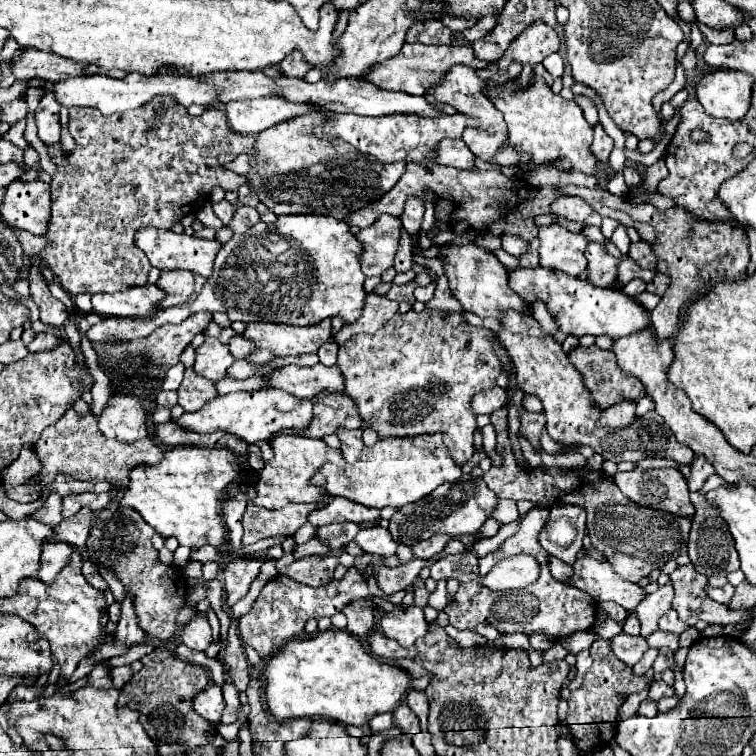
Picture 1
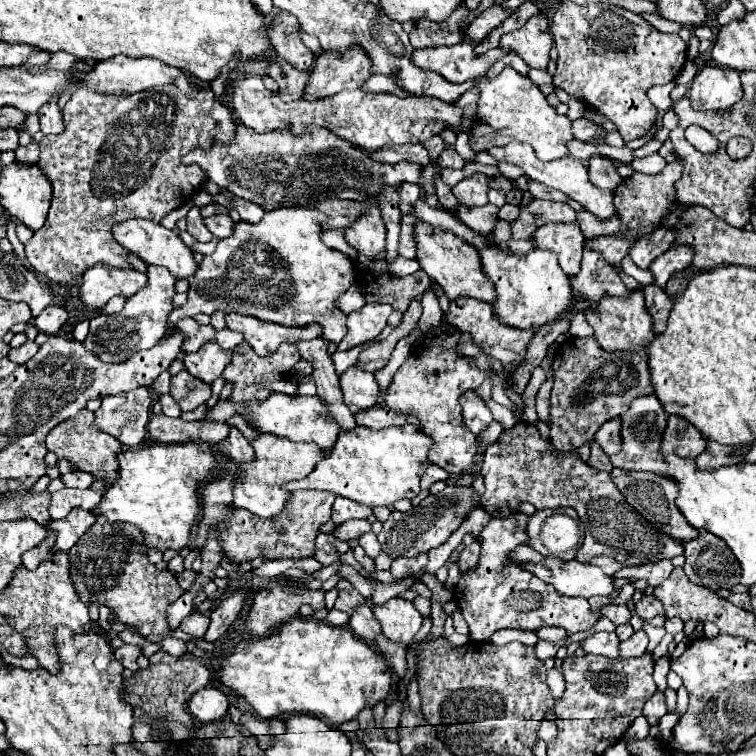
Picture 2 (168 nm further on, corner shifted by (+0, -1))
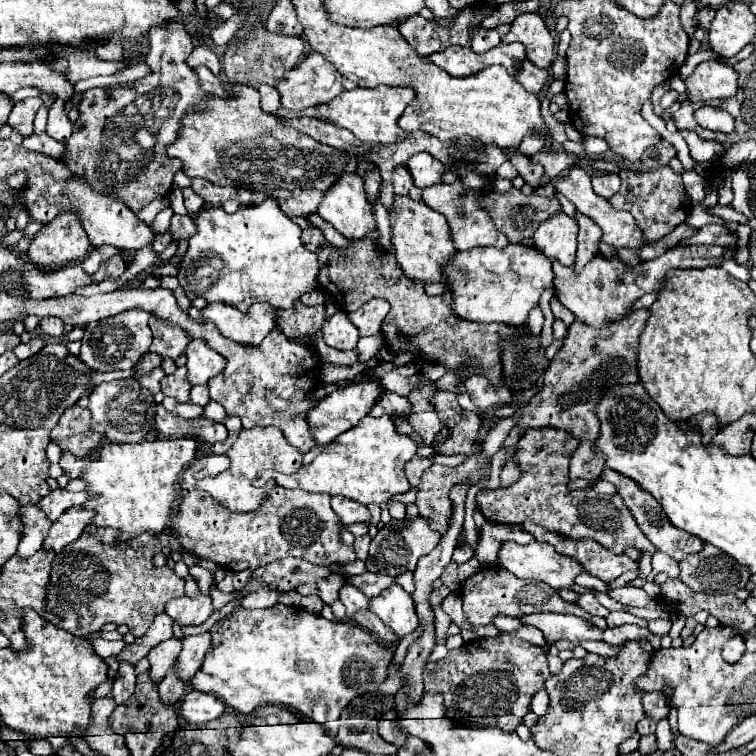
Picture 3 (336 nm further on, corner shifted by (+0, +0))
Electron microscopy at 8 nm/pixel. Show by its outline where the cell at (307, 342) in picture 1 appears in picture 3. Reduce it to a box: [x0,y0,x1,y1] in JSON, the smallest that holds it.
[202,303,278,345]

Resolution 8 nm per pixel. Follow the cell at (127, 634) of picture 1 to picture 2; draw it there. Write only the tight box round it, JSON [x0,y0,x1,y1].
[114,644,140,672]

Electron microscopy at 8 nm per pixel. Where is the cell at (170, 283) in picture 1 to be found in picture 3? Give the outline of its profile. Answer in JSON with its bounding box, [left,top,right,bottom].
[80,309,154,371]

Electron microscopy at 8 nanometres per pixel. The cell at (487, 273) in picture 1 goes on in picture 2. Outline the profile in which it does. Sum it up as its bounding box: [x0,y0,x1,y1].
[414,220,494,302]

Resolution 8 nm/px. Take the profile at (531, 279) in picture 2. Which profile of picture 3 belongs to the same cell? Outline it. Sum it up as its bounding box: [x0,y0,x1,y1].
[446,243,554,325]

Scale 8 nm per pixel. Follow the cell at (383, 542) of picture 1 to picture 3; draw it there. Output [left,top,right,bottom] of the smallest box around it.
[354,535,372,559]

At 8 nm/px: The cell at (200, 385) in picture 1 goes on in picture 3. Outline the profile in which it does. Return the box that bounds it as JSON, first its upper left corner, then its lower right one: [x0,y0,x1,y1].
[160,367,192,403]

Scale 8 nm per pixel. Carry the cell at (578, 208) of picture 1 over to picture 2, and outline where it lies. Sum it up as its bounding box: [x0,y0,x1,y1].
[510,198,576,240]

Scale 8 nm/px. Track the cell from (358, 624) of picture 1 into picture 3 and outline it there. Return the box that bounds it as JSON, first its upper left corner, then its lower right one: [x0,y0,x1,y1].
[318,575,346,605]

